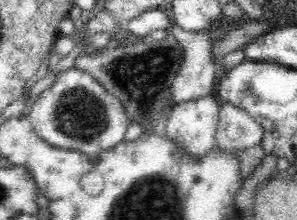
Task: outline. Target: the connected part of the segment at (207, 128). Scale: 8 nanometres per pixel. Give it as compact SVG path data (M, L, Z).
M210 93L203 98L188 100L184 103L174 105L166 121L165 134L178 150L188 152L194 160L202 159L215 145L215 135L219 122L220 103L214 93Z

